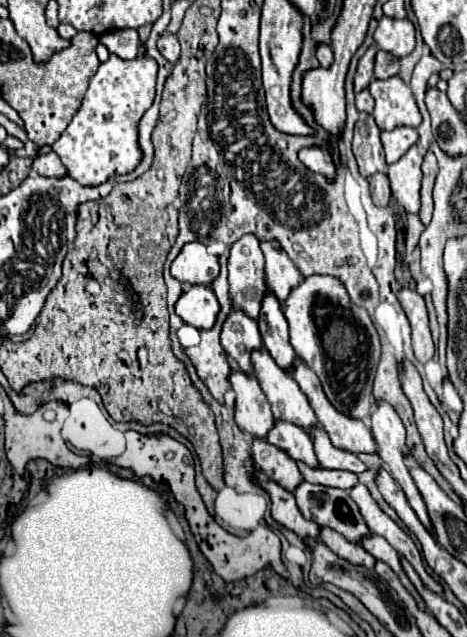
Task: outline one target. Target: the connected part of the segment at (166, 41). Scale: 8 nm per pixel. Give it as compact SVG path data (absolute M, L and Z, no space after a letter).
M161 33L159 41L157 41L157 49L159 49L159 53L169 63L175 63L179 59L179 41L177 41L177 35L173 35L173 33Z

